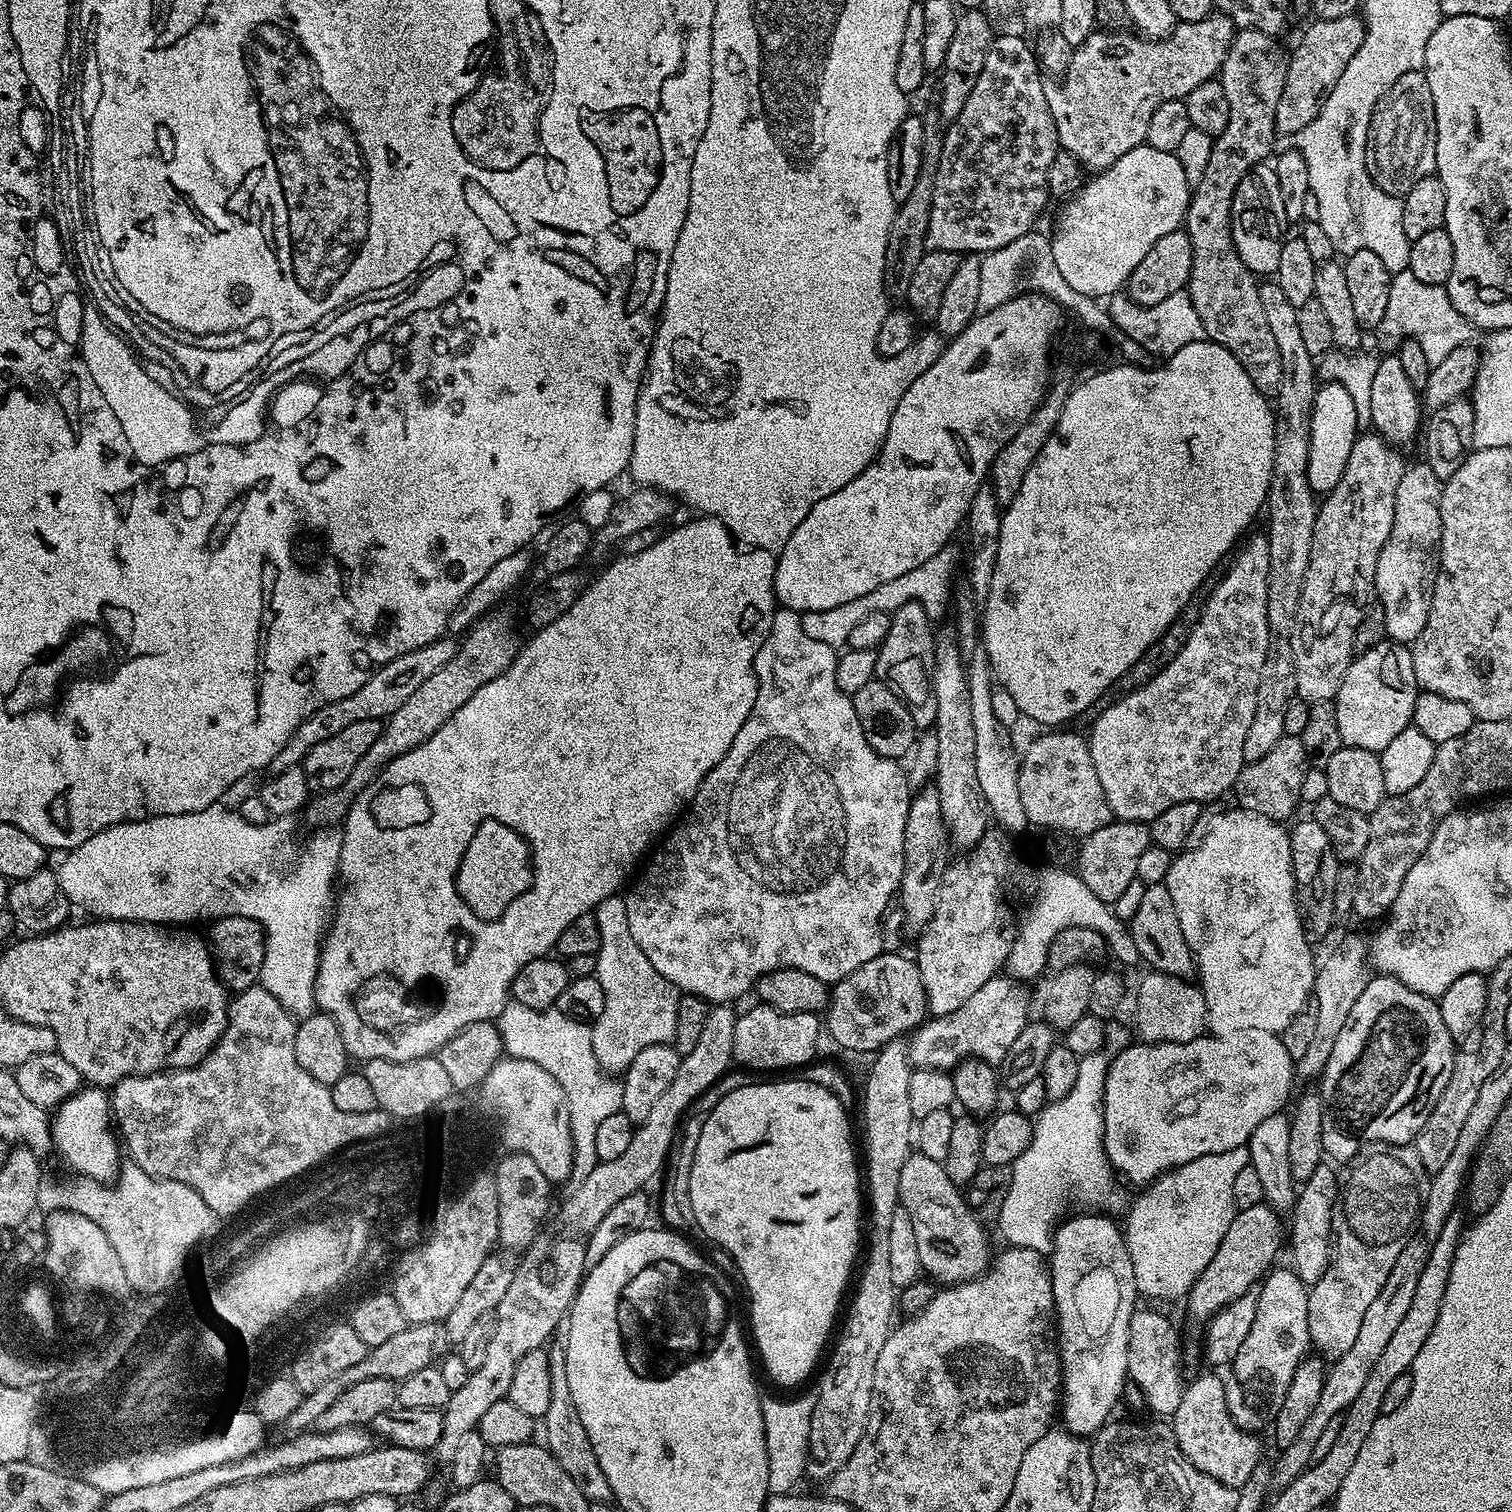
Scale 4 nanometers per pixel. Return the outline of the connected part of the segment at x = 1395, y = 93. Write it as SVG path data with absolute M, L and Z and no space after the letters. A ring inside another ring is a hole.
M1423 71L1411 72L1377 102L1370 118L1366 166L1372 181L1386 194L1405 197L1411 187L1436 169L1436 115L1434 94L1426 82Z

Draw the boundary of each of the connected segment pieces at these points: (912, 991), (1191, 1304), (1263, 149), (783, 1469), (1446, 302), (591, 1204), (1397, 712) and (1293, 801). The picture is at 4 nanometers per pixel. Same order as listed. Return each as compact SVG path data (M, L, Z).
M881 951L879 956L831 985L826 1032L832 1035L834 1043L852 1052L875 1053L891 1040L899 1040L919 1028L929 1015L926 990L915 959L888 951Z
M1266 1202L1237 1211L1234 1222L1226 1229L1222 1242L1218 1242L1218 1251L1210 1258L1210 1266L1198 1274L1188 1291L1188 1316L1192 1320L1207 1322L1214 1314L1222 1311L1230 1302L1242 1298L1250 1289L1257 1287L1260 1281L1272 1271L1280 1252L1280 1239L1285 1239L1286 1228L1280 1225L1281 1213Z
M1241 28L1239 31L1235 33L1237 36L1233 38L1231 37L1230 43L1227 45L1226 51L1224 53L1224 64L1221 66L1218 79L1222 84L1222 89L1226 90L1227 97L1227 105L1230 106L1230 116L1229 122L1226 125L1226 128L1222 130L1220 136L1215 137L1211 141L1212 149L1208 152L1208 161L1204 164L1204 171L1199 173L1198 179L1201 182L1222 182L1222 184L1234 184L1234 186L1238 186L1238 182L1242 182L1242 178L1246 178L1246 174L1252 168L1256 168L1259 164L1265 163L1269 158L1273 155L1272 147L1278 143L1278 137L1276 134L1276 115L1278 114L1278 102L1282 98L1282 86L1286 86L1286 74L1288 73L1288 56L1286 52L1283 52L1280 49L1280 40L1275 36L1267 36L1265 32L1259 32L1258 30L1254 30L1253 28Z
M810 1394L800 1396L797 1400L775 1400L774 1397L765 1395L760 1405L768 1451L768 1490L772 1494L788 1494L806 1476L810 1422L816 1412L816 1396Z
M1407 270L1393 275L1386 318L1382 318L1378 329L1378 335L1386 343L1399 345L1402 337L1418 342L1418 346L1422 346L1426 353L1426 358L1434 365L1442 362L1442 358L1446 358L1450 350L1469 343L1473 339L1471 331L1473 332L1473 329L1464 316L1454 310L1445 285L1426 286L1426 282L1418 282L1418 278L1414 278L1414 274Z
M716 1006L709 1011L706 1027L703 1028L698 1043L694 1045L694 1050L690 1050L690 1054L681 1059L674 1082L658 1098L648 1120L635 1129L633 1141L626 1152L614 1161L599 1161L589 1176L579 1181L575 1185L576 1190L565 1198L564 1205L560 1208L560 1217L556 1220L558 1235L588 1237L602 1222L602 1218L606 1218L606 1214L610 1214L610 1210L618 1202L622 1202L622 1198L630 1198L630 1194L649 1187L647 1184L659 1174L668 1151L670 1156L677 1143L676 1127L679 1126L684 1111L691 1109L697 1098L733 1067L732 1047L737 1013L731 1012L732 1010L728 1006Z
M1381 642L1370 650L1359 653L1349 664L1334 701L1341 745L1379 754L1383 748L1390 746L1392 739L1398 738L1398 734L1402 734L1404 728L1411 725L1417 695L1418 685L1414 678L1414 662L1411 651L1405 645Z
M1281 736L1278 742L1266 755L1257 760L1247 761L1241 767L1234 785L1236 800L1241 809L1262 816L1273 822L1284 822L1284 819L1295 810L1298 805L1300 787L1306 771L1306 757L1301 737Z

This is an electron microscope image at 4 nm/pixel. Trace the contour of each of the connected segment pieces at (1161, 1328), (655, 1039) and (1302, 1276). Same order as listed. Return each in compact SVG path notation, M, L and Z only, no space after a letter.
M1137 1307L1130 1318L1128 1375L1157 1417L1170 1418L1178 1410L1186 1387L1185 1377L1180 1377L1180 1336L1175 1326L1152 1308Z
M617 894L606 898L594 909L594 915L598 922L598 934L600 935L600 949L596 951L596 980L602 986L602 994L605 996L604 1009L591 1021L594 1057L600 1063L600 1067L608 1074L624 1074L634 1058L642 1053L648 1046L659 1044L671 1045L674 1038L674 1022L678 1015L678 1002L681 993L654 966L650 966L650 960L642 954L642 950L630 934L630 928L626 922L626 906L624 896Z
M1325 1162L1314 1170L1313 1177L1305 1184L1299 1185L1296 1206L1291 1213L1290 1240L1292 1236L1292 1261L1290 1267L1305 1286L1315 1286L1318 1278L1326 1274L1328 1262L1334 1251L1334 1213L1338 1208L1338 1197L1342 1192L1342 1184L1338 1172L1331 1168L1331 1163Z

